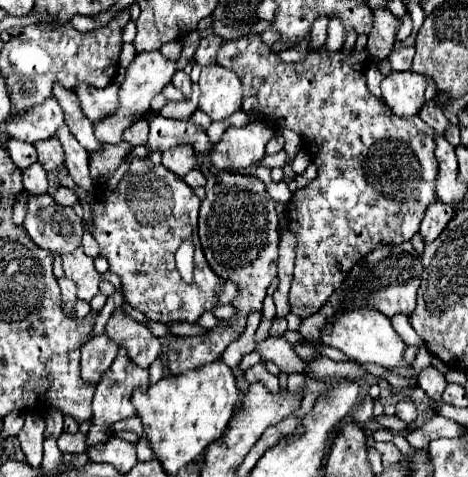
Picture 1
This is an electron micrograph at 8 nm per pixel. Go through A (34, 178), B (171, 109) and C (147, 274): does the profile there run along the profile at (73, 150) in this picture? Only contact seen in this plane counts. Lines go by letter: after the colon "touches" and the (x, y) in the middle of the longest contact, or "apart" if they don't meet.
A: apart
B: apart
C: touches (76, 183)

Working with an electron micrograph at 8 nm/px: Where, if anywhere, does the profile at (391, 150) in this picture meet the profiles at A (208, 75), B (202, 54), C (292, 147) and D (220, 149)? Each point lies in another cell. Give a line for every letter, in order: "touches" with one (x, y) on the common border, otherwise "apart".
A: touches (237, 77)
B: touches (217, 52)
C: touches (296, 134)
D: touches (263, 122)

